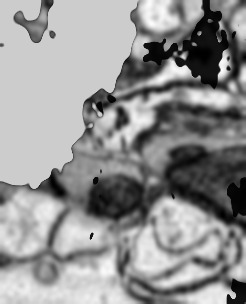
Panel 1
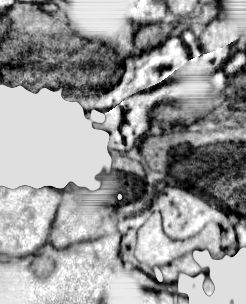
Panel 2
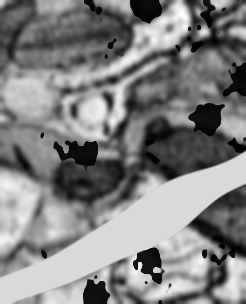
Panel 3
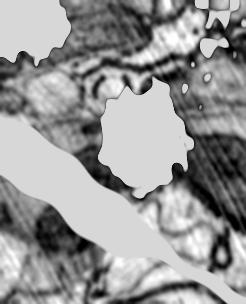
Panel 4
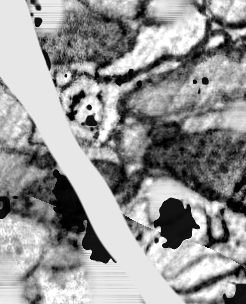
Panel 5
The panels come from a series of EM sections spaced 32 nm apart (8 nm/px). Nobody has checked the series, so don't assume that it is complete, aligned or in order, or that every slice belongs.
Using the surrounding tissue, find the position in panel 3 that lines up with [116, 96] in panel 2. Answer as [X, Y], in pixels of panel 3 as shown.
[128, 62]

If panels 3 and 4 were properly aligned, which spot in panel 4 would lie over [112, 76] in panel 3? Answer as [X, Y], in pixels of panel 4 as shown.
[132, 67]

